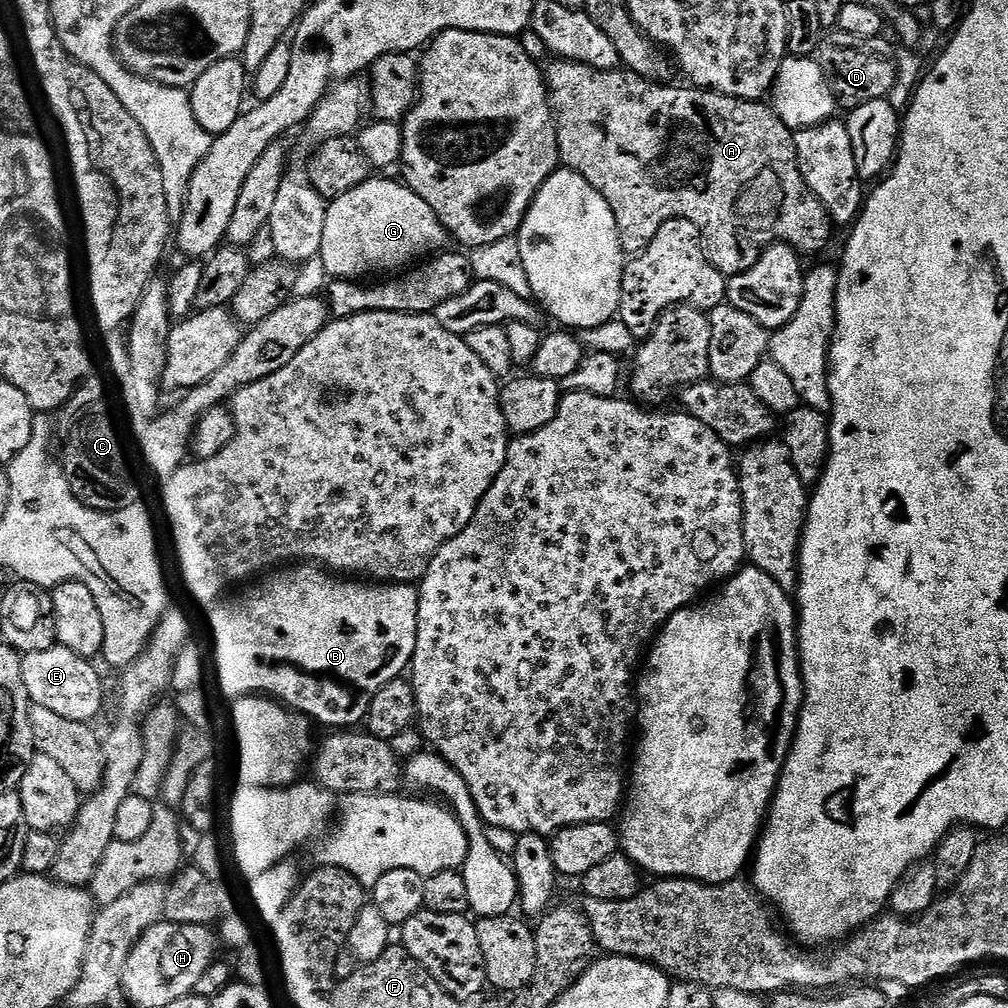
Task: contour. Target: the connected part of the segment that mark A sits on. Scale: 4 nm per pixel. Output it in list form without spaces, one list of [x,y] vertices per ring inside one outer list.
[[[563,58],[555,61],[546,68],[546,83],[550,89],[550,99],[558,113],[557,132],[560,142],[561,161],[569,169],[575,170],[584,176],[602,194],[602,198],[608,200],[612,213],[616,219],[616,225],[620,231],[620,241],[625,253],[639,254],[646,245],[652,241],[654,234],[658,234],[660,227],[670,219],[688,220],[700,231],[702,243],[707,251],[708,260],[716,267],[725,278],[740,275],[750,270],[760,261],[760,253],[770,244],[789,244],[797,253],[820,252],[828,244],[832,236],[834,225],[828,216],[826,206],[806,186],[806,182],[800,173],[800,163],[796,157],[796,138],[793,129],[782,122],[782,118],[776,113],[771,103],[758,100],[739,100],[733,96],[727,96],[721,92],[714,92],[711,88],[664,88],[663,83],[646,80],[643,76],[637,76],[635,72],[617,70],[603,72],[597,68],[591,68],[580,64],[576,60]]]

